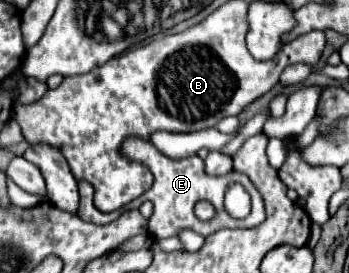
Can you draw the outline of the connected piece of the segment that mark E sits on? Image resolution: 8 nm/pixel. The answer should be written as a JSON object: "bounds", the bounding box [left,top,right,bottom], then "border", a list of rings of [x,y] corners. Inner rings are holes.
{"bounds":[77,139,265,239],"border":[[[125,139],[123,151],[125,151],[125,155],[129,155],[129,159],[143,159],[143,163],[149,165],[149,169],[151,169],[151,173],[153,173],[153,177],[155,177],[153,187],[151,187],[145,195],[133,199],[131,203],[127,203],[127,205],[119,209],[119,211],[103,213],[103,211],[99,211],[94,205],[94,188],[92,185],[81,181],[81,183],[79,183],[80,202],[77,215],[79,215],[83,221],[97,223],[97,225],[111,223],[111,221],[115,221],[123,211],[139,209],[139,205],[141,205],[143,201],[151,201],[154,205],[153,215],[148,220],[148,232],[153,239],[177,237],[177,233],[183,231],[183,229],[191,229],[191,231],[203,235],[203,237],[207,237],[207,235],[211,235],[213,231],[217,231],[217,229],[221,229],[221,227],[251,229],[251,227],[257,227],[257,225],[261,225],[261,223],[265,221],[263,199],[261,199],[259,191],[249,183],[249,179],[245,179],[245,175],[241,175],[241,173],[237,173],[237,171],[231,171],[231,173],[227,173],[227,175],[223,175],[223,177],[209,177],[209,175],[203,171],[203,161],[201,161],[199,157],[189,157],[189,159],[173,161],[173,159],[161,155],[151,143],[145,143],[145,141],[141,141],[141,139]],[[231,183],[243,185],[245,191],[251,195],[251,213],[249,213],[249,217],[245,217],[245,219],[233,219],[233,217],[229,217],[229,215],[225,213],[225,209],[223,209],[223,197],[225,197],[225,191],[227,191],[227,187],[229,187]],[[199,201],[209,201],[209,203],[217,209],[215,219],[211,219],[211,221],[199,221],[199,219],[193,215],[193,207],[195,207],[195,203],[199,203]]]}

